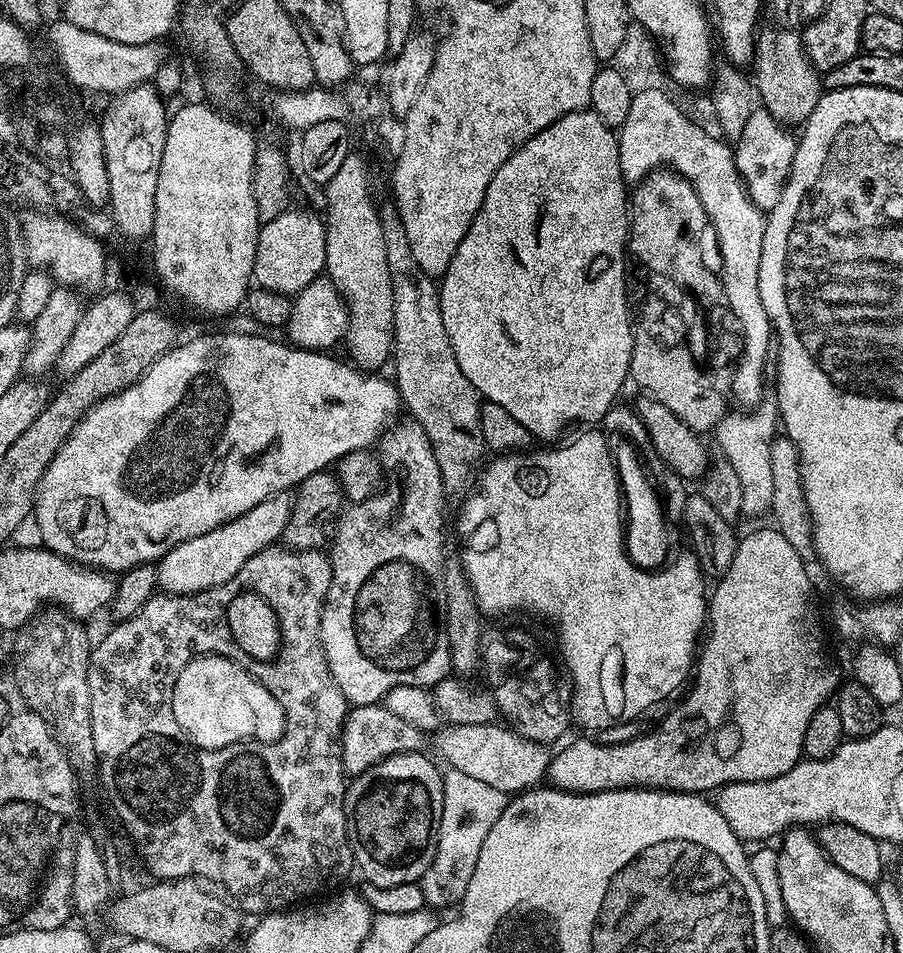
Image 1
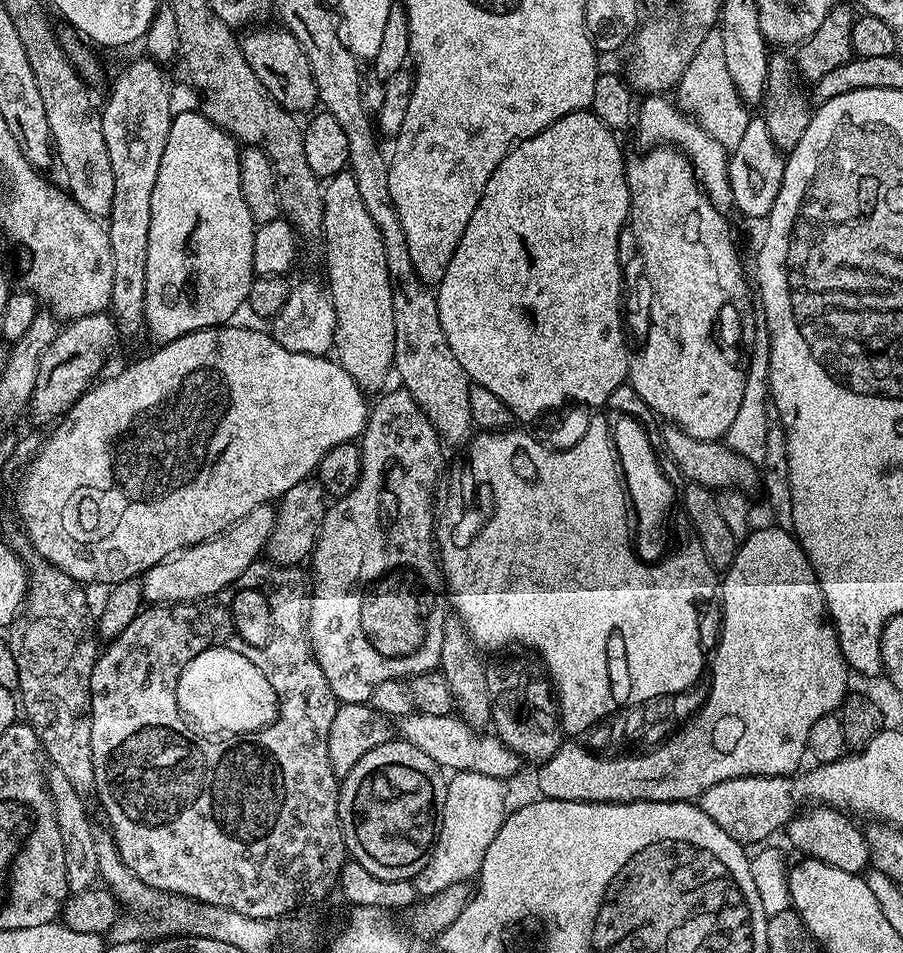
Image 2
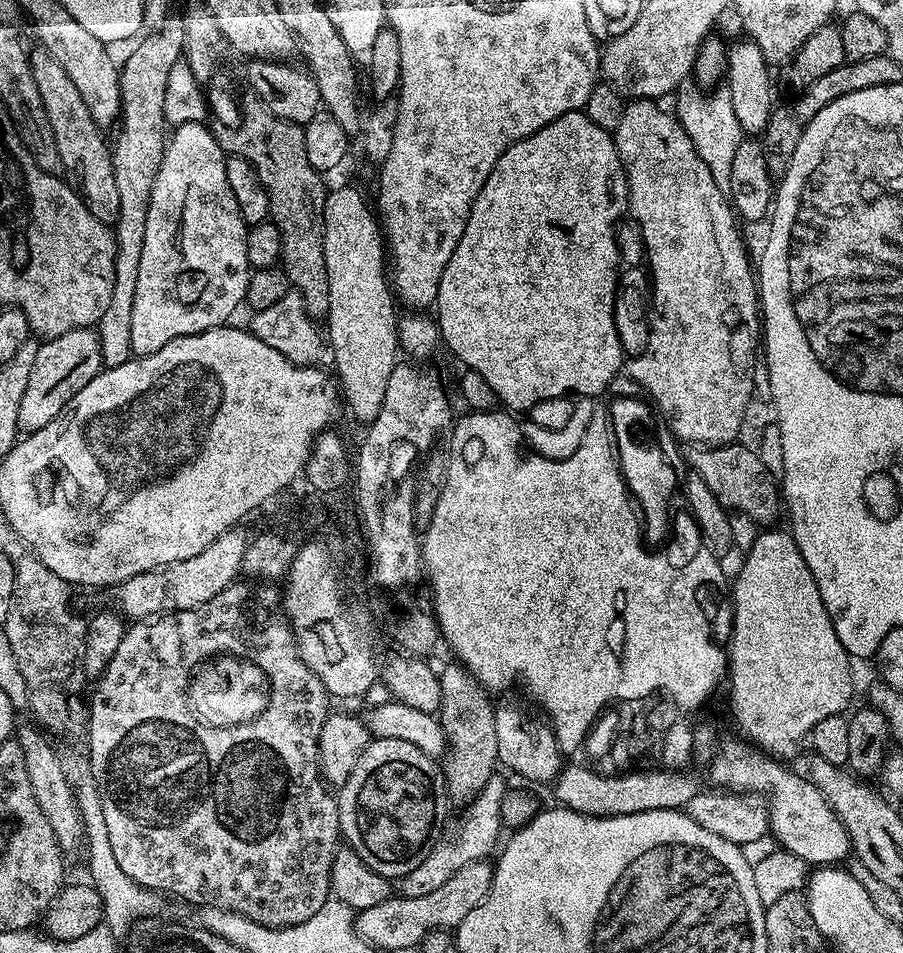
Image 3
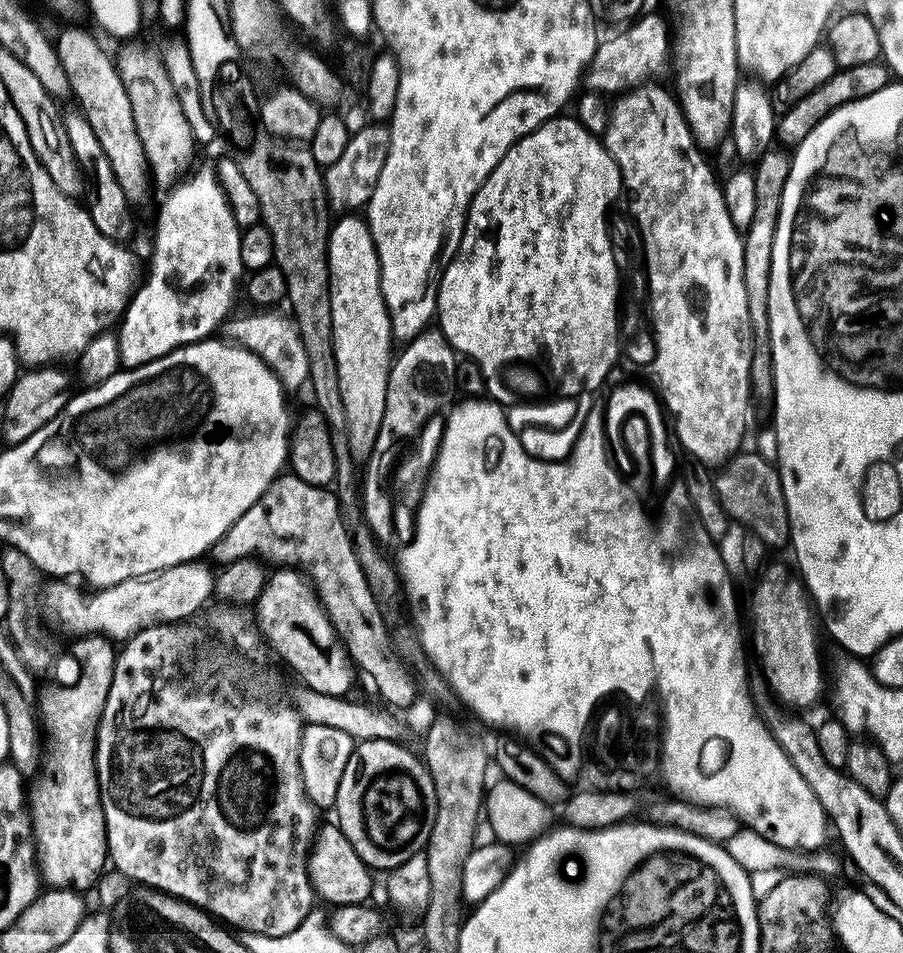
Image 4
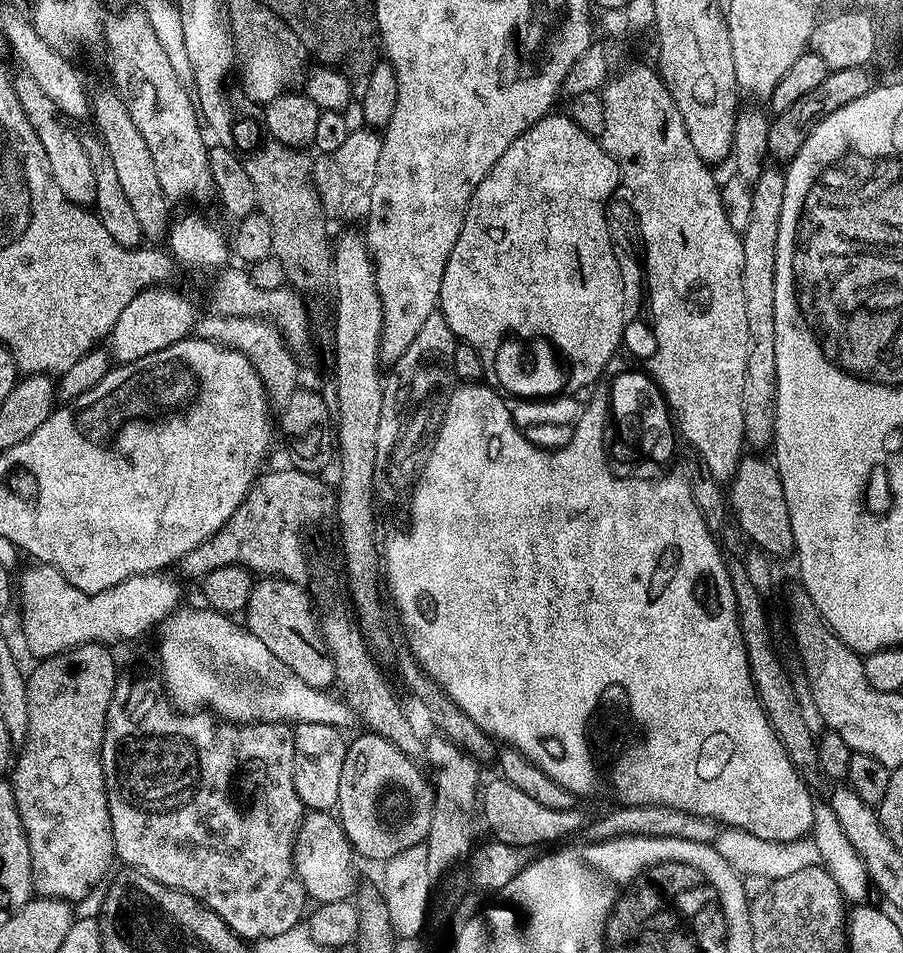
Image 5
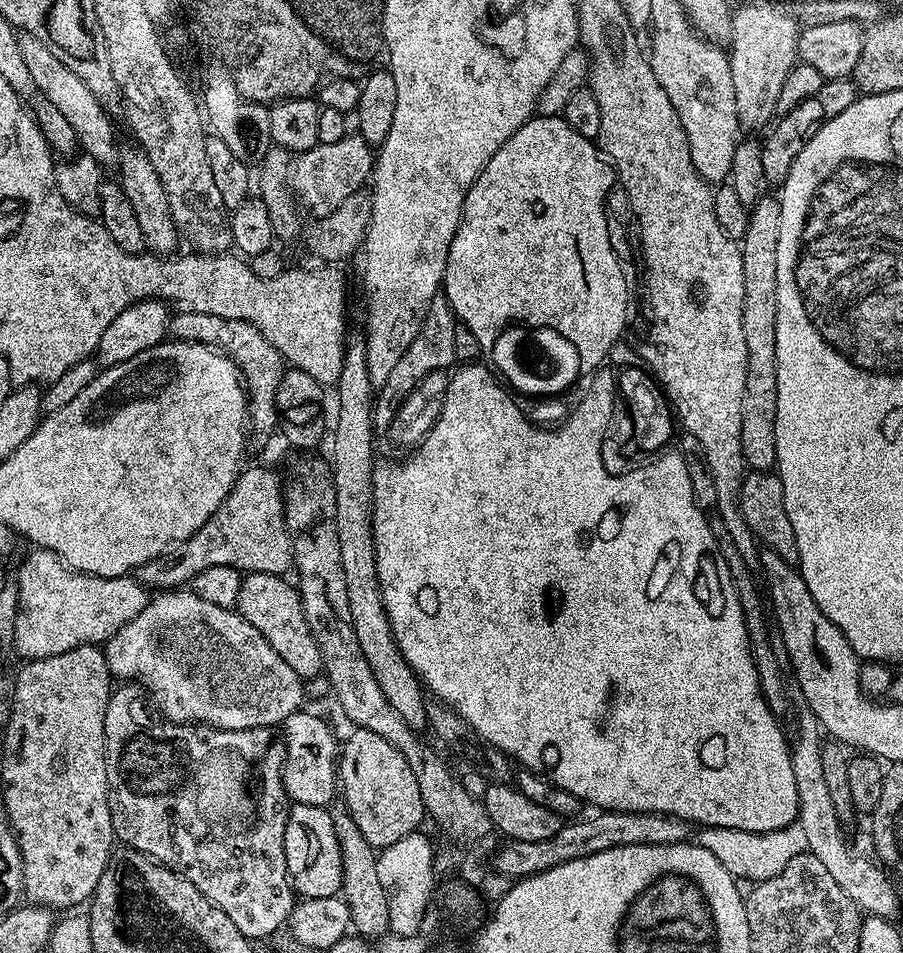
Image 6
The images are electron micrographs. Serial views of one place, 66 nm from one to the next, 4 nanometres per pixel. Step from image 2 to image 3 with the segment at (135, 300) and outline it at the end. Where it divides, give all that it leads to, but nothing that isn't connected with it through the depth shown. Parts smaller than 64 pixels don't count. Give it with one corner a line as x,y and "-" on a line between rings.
171,14
159,31
147,31
146,35
121,65
120,93
122,94
120,128
112,142
112,165
117,183
119,216
114,225
116,238
114,292
106,313
102,314
96,333
100,338
103,365
107,368
124,365
131,359
131,315
133,313
135,287
138,280
139,259
146,236
146,215
149,210
150,190
161,166
168,128
164,114
166,82
172,66
181,61
185,44
185,24
181,15

